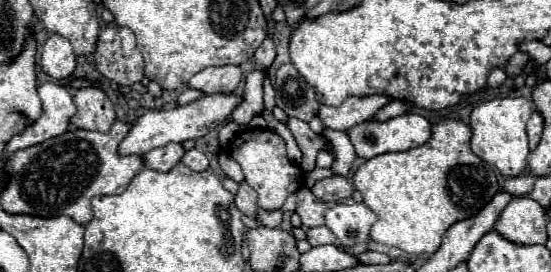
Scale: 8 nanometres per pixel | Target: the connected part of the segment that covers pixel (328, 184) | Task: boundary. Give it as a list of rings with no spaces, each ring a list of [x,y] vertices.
[[[333,175],[329,179],[321,179],[313,185],[311,189],[321,201],[325,203],[337,203],[341,199],[349,199],[353,195],[353,185],[349,183],[347,177]]]

